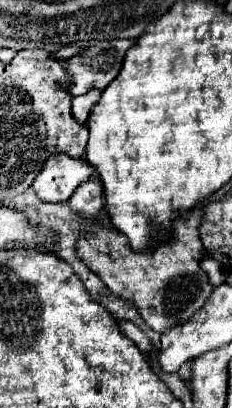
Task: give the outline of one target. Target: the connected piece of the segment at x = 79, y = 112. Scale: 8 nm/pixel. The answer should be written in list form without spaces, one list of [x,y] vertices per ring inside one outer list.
[[[93,89],[91,93],[85,93],[83,97],[75,97],[75,99],[73,99],[71,113],[73,113],[73,117],[75,117],[81,125],[87,123],[89,111],[91,111],[91,107],[99,101],[99,97],[101,97],[101,91],[95,91],[95,89]]]

